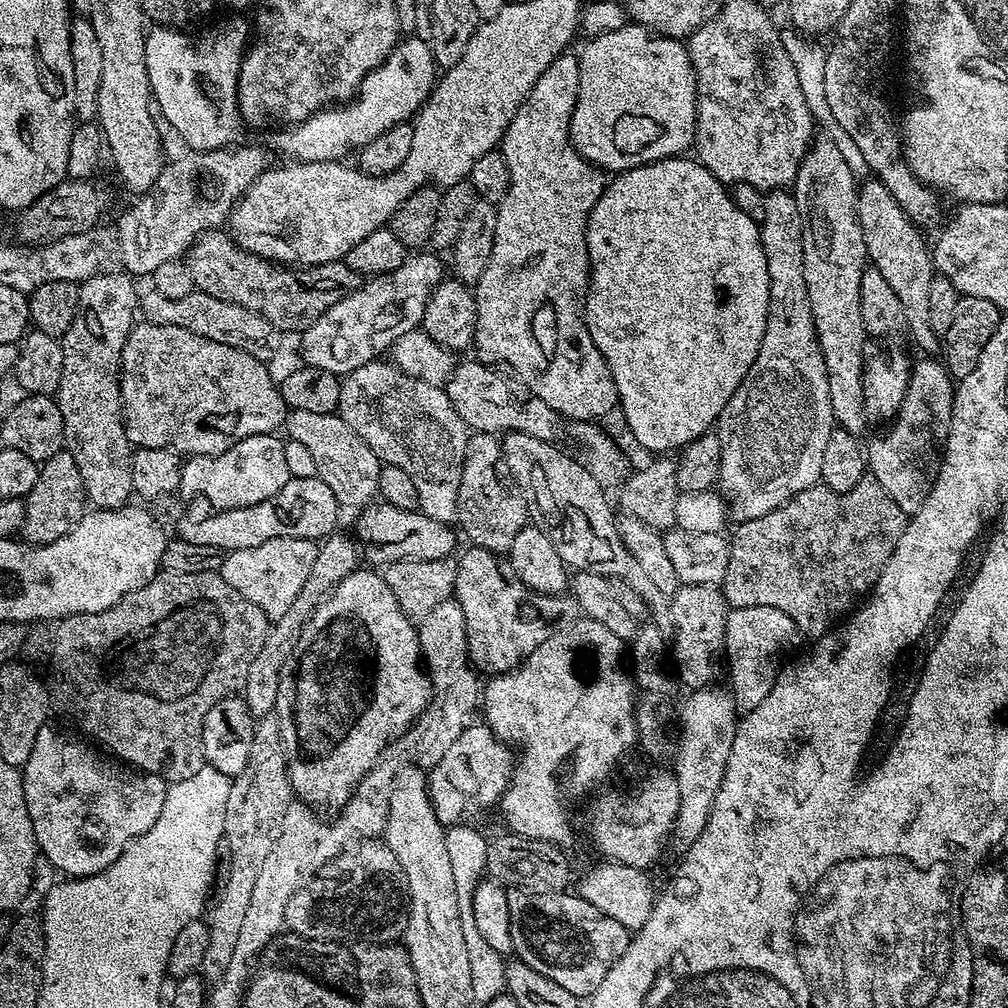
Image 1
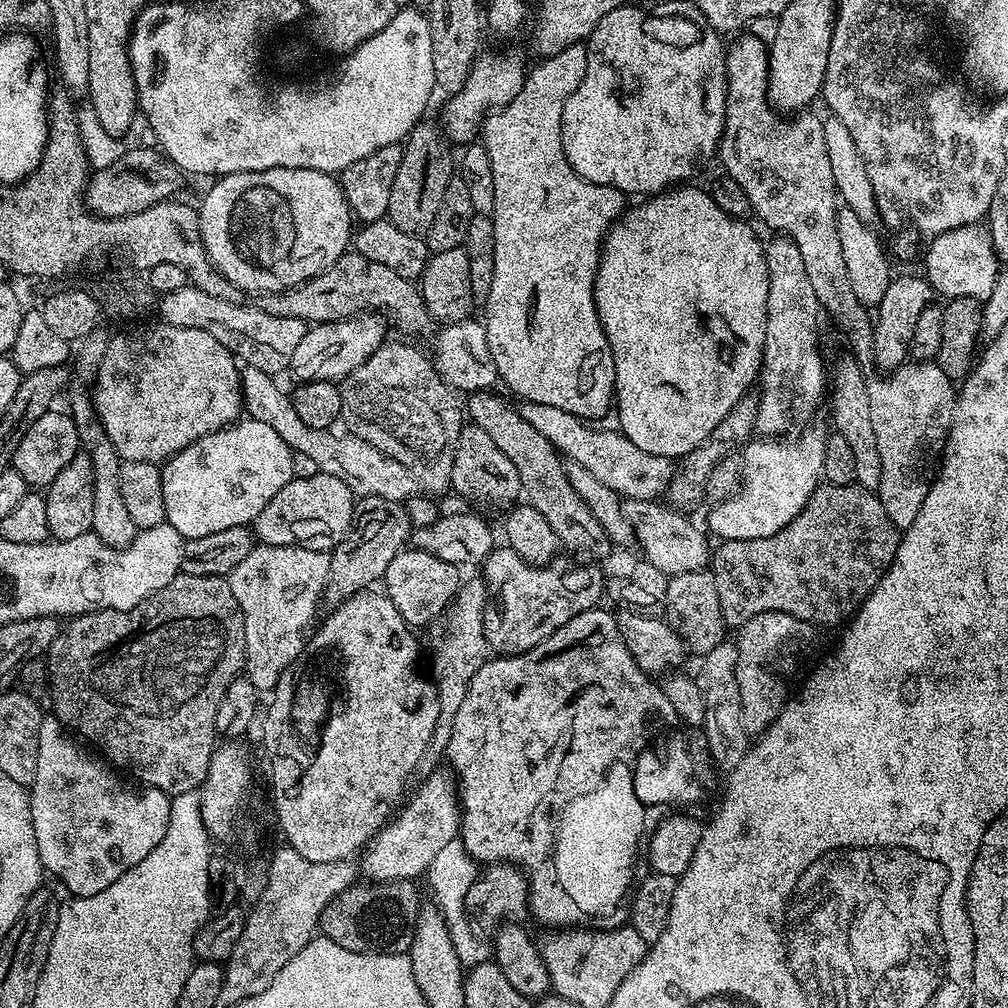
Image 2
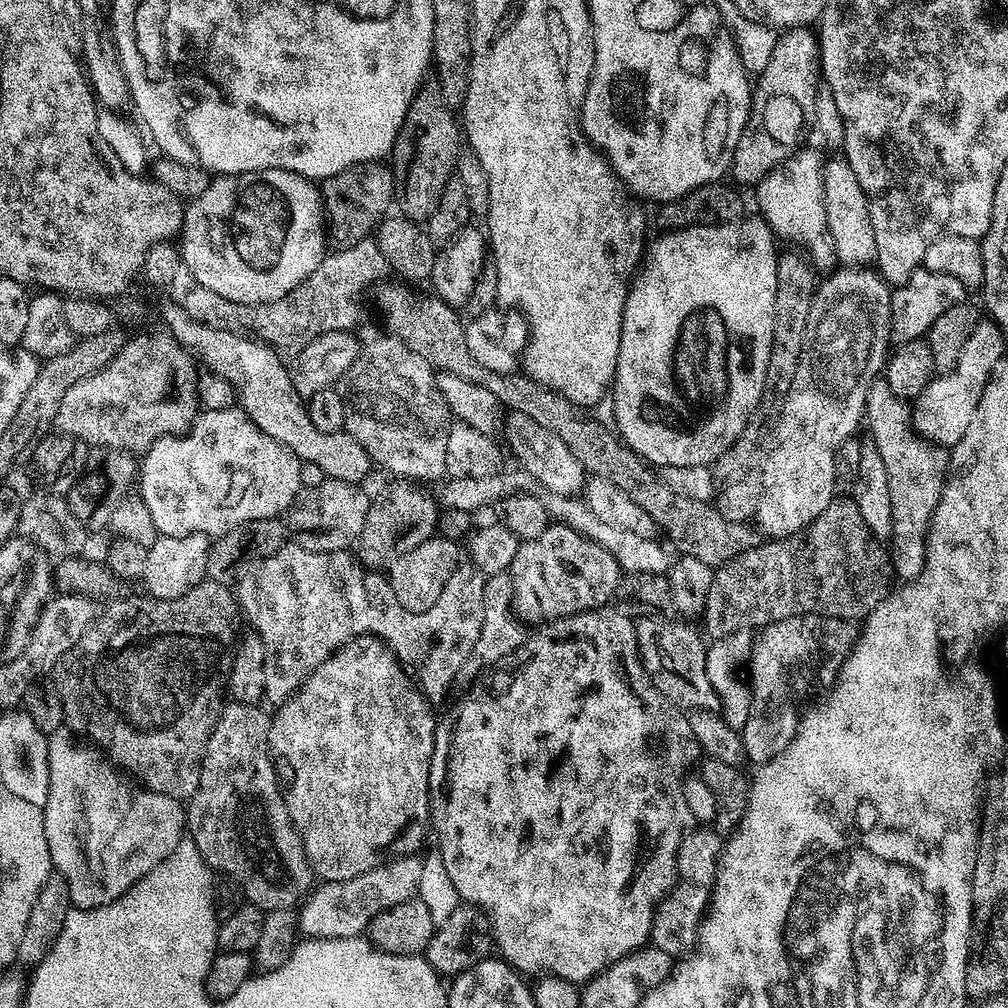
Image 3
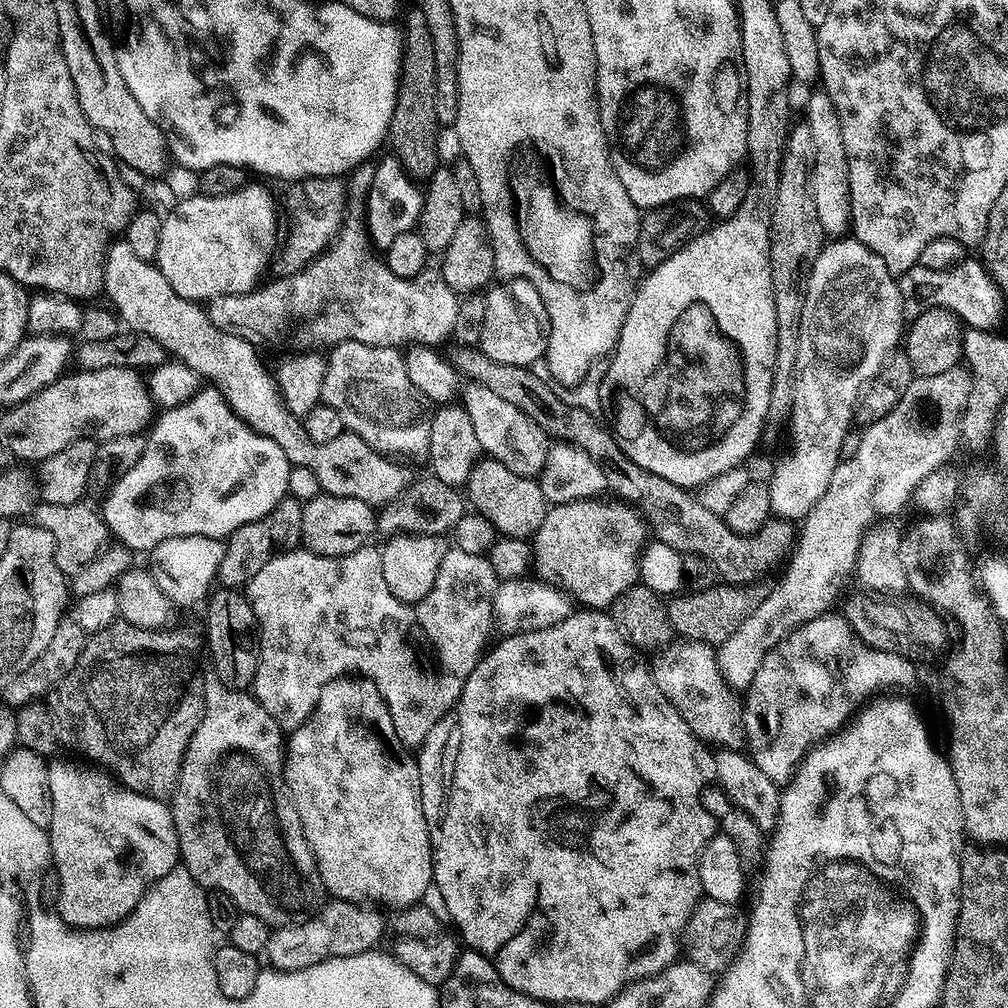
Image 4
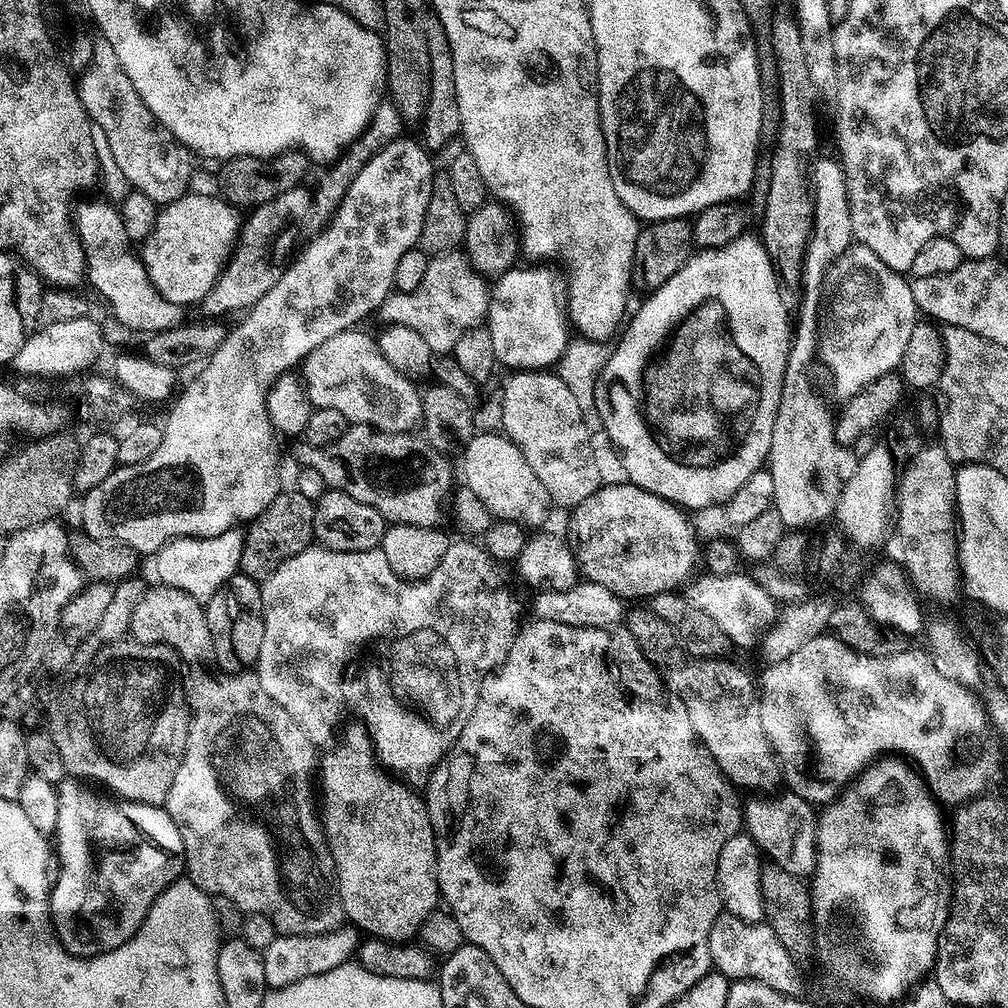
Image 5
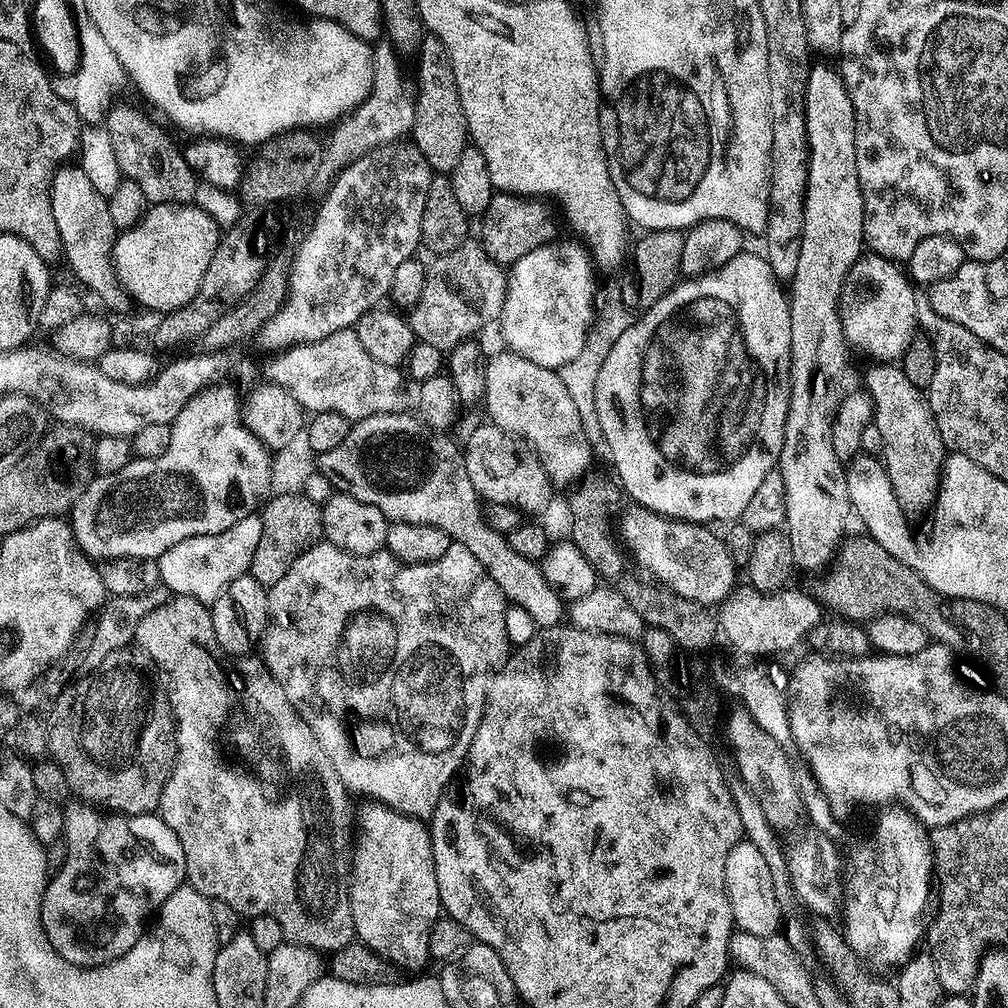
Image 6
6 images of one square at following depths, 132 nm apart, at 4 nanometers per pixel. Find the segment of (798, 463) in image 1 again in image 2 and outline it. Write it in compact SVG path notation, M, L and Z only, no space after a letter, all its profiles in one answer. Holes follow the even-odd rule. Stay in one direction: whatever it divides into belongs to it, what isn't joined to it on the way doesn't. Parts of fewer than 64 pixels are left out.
M779 234L771 237L772 241L767 241L764 249L764 257L766 258L766 270L768 271L768 317L766 318L766 342L764 343L764 361L760 364L760 375L758 377L758 389L760 388L760 396L756 400L756 429L761 437L764 438L780 438L791 430L795 424L804 426L809 423L808 420L820 408L820 403L825 403L826 389L830 384L829 373L824 373L824 356L820 353L820 336L816 331L820 328L820 316L822 317L822 309L814 286L810 286L810 274L806 274L806 265L802 262L802 250L798 250L798 246L793 242L789 236L782 236Z

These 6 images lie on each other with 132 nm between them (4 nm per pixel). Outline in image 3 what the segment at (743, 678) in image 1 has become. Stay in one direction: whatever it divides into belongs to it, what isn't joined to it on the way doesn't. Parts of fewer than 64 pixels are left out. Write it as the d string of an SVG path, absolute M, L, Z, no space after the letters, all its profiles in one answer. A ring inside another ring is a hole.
M795 616L794 618L786 618L782 622L774 622L773 624L767 624L766 627L759 629L755 633L752 642L752 654L748 657L746 661L746 683L748 689L752 691L752 697L750 698L750 718L746 718L744 727L742 729L743 737L743 755L749 760L753 760L753 765L759 766L767 762L767 760L772 760L777 753L781 752L785 746L788 745L796 736L796 726L798 723L798 711L796 712L796 707L800 704L800 699L808 692L808 687L827 670L828 667L832 667L832 670L839 669L840 663L847 658L848 651L852 649L852 645L856 642L856 637L858 635L858 628L853 621L850 620L839 620L833 616Z

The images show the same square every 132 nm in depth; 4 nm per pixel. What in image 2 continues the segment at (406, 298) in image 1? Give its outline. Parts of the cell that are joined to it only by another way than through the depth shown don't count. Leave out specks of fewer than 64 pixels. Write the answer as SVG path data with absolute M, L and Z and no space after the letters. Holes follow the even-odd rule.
M365 312L359 316L349 316L347 320L332 320L329 324L318 324L309 327L307 334L294 350L294 358L290 365L291 375L296 375L297 381L331 380L343 381L349 376L374 350L378 350L384 343L384 336L390 332L389 325L383 315L374 312Z

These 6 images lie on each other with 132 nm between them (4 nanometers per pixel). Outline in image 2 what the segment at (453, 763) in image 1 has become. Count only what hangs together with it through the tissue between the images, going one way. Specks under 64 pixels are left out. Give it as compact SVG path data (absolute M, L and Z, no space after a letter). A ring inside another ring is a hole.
M432 770L432 773L429 774L428 777L425 778L424 781L420 784L420 789L417 790L416 793L411 793L411 796L407 799L407 802L403 805L402 811L393 819L391 822L384 825L383 828L380 829L380 833L370 841L367 845L367 848L363 851L362 857L364 856L364 861L359 861L358 868L361 873L364 872L369 881L372 882L387 882L389 880L411 880L415 881L417 879L416 876L423 877L425 873L428 871L428 867L430 867L434 858L437 857L438 850L441 850L442 846L446 845L446 842L450 842L452 839L459 837L460 835L460 798L458 795L458 781L453 775L451 771L443 770L444 772L436 772L440 770Z

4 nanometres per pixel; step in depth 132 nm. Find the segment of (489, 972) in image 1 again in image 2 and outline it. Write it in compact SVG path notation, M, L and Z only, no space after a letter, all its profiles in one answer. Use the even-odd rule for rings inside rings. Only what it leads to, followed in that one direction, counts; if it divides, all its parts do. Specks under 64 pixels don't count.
M459 837L446 842L446 845L438 850L437 857L434 858L426 873L426 881L428 880L430 890L434 893L435 900L433 901L448 923L450 938L454 942L459 962L466 970L478 964L487 963L492 956L491 945L486 940L484 942L476 936L465 910L466 891L470 890L470 886L476 881L477 875L477 861L472 859L472 856L465 849L464 841Z

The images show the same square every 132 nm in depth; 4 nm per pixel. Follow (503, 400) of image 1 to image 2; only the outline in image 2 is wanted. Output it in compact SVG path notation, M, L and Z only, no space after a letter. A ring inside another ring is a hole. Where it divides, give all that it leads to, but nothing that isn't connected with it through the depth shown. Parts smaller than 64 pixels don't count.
M524 402L519 405L519 410L522 418L526 418L526 422L530 422L530 426L534 426L534 430L538 430L538 434L542 434L546 438L546 442L553 444L556 451L565 461L590 470L590 474L594 474L594 478L599 478L605 486L610 486L610 490L617 492L620 497L627 500L655 501L658 497L667 493L668 484L677 470L677 465L669 457L659 456L658 454L646 454L646 450L634 446L634 442L630 442L630 438L626 438L624 433L615 427L612 427L613 429L596 428L600 426L593 426L589 421L582 420L579 416L570 414L566 410L558 410L558 406Z

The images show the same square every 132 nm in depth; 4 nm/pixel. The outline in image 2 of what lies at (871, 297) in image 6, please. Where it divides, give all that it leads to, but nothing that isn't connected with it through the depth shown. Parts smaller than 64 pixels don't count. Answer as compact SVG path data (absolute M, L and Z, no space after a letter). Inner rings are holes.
M808 426L797 440L792 438L756 438L747 445L748 453L742 456L742 483L730 498L720 504L712 504L712 513L708 516L706 528L713 537L721 541L749 540L750 538L770 538L770 534L778 534L806 506L806 502L814 494L814 490L822 483L823 456L826 454L828 436L820 428Z

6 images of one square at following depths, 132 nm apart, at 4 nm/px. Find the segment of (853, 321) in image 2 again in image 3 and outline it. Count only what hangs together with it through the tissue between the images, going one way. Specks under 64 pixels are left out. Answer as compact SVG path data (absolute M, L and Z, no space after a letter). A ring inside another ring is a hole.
M804 146L779 166L765 173L755 185L756 200L760 203L759 215L781 241L789 240L797 249L806 253L813 269L837 267L834 238L828 232L826 202L824 201L825 157ZM885 377L873 379L869 383L867 402L865 404L865 421L870 428L869 435L878 446L878 452L882 455L882 462L886 465L887 477L890 485L890 502L892 518L892 545L893 550L890 559L895 575L902 580L915 579L925 564L925 546L927 544L927 531L933 511L940 500L941 490L947 481L949 451L943 446L921 433L915 434L914 412L907 405L903 397L900 397L892 390Z

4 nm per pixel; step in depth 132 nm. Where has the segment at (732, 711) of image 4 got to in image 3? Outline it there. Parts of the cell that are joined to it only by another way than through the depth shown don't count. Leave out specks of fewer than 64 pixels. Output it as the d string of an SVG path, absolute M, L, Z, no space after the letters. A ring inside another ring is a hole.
M663 615L642 616L635 621L636 647L652 685L681 710L697 708L719 709L716 691L710 686L706 674L706 644L691 628L691 623ZM672 619L672 620L668 620ZM680 623L680 624L679 624Z

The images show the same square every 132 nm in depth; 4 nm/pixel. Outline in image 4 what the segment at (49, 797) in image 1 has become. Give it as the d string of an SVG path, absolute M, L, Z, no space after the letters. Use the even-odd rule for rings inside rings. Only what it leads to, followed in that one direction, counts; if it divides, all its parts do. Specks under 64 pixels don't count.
M53 759L48 766L52 821L46 829L46 844L56 876L60 879L60 897L54 908L59 919L66 921L71 928L111 928L132 913L154 881L177 867L180 847L172 809L165 801L125 788L115 776L91 763L60 759Z

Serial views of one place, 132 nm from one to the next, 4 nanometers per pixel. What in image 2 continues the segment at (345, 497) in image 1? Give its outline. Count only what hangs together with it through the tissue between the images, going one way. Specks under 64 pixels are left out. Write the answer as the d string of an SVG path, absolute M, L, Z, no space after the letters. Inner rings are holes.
M245 365L241 369L240 384L245 413L251 420L263 422L277 431L293 452L307 454L317 463L320 472L330 474L346 484L358 498L370 496L388 498L390 501L404 502L417 495L419 484L400 462L382 454L377 447L370 446L364 439L351 434L340 436L331 429L306 425L295 413L291 395L276 384L277 379L257 367Z

